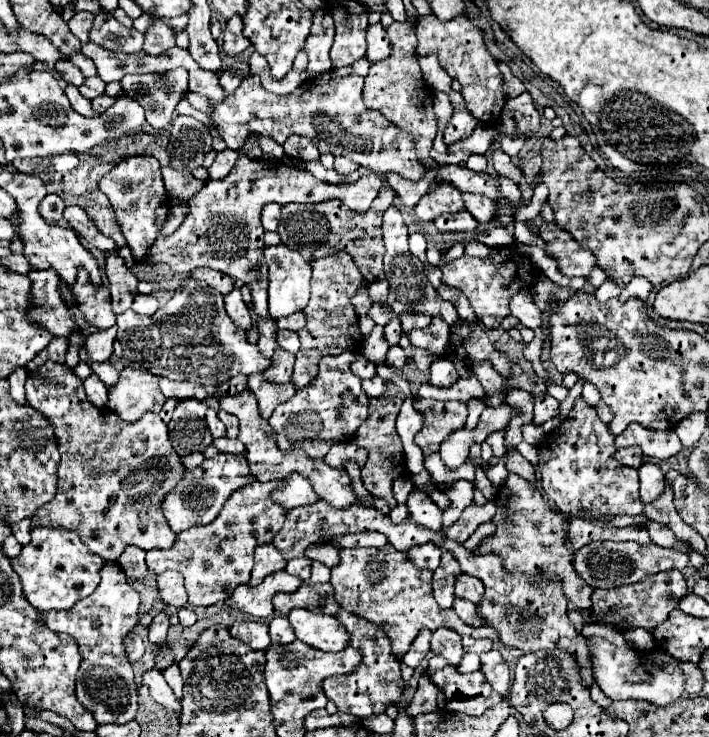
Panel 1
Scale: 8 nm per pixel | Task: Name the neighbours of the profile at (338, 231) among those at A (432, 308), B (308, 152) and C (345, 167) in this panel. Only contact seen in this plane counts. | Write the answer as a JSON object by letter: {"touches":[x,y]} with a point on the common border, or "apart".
{"A":{"touches":[381,229]},"B":"apart","C":"apart"}

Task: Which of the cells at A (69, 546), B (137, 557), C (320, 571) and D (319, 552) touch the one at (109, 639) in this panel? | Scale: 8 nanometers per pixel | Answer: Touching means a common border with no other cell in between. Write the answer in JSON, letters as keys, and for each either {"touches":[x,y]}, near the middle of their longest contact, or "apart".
{"A":{"touches":[80,599]},"B":{"touches":[124,572]},"C":"apart","D":"apart"}

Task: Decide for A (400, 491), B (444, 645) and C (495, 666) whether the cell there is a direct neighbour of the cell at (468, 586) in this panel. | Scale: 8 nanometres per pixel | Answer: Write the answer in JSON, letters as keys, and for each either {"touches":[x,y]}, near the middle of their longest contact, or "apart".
{"A":"apart","B":"apart","C":"apart"}

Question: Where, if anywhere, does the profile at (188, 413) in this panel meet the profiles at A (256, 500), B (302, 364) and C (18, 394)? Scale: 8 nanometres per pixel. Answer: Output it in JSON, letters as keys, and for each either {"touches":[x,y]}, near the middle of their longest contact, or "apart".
{"A":"apart","B":"apart","C":"apart"}

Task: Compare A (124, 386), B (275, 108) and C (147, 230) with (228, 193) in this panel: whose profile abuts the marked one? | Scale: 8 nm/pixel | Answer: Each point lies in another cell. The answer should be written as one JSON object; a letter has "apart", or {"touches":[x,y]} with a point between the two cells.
{"A":"apart","B":{"touches":[374,172]},"C":{"touches":[149,249]}}

